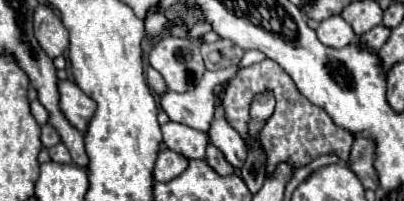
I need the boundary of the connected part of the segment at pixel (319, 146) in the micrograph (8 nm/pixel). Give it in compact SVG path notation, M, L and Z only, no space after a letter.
M264 60L264 62L248 66L248 68L242 68L228 82L226 96L224 96L226 120L236 128L236 132L242 138L246 138L248 106L250 106L254 94L264 92L264 90L272 90L276 96L276 112L268 120L264 130L260 132L260 142L268 154L268 174L274 170L274 166L278 162L290 162L294 168L300 168L300 166L308 164L312 158L316 158L320 154L328 154L328 152L336 152L346 162L354 136L348 130L336 126L324 108L310 104L310 100L306 100L298 92L292 78L278 64L274 64L274 60Z

